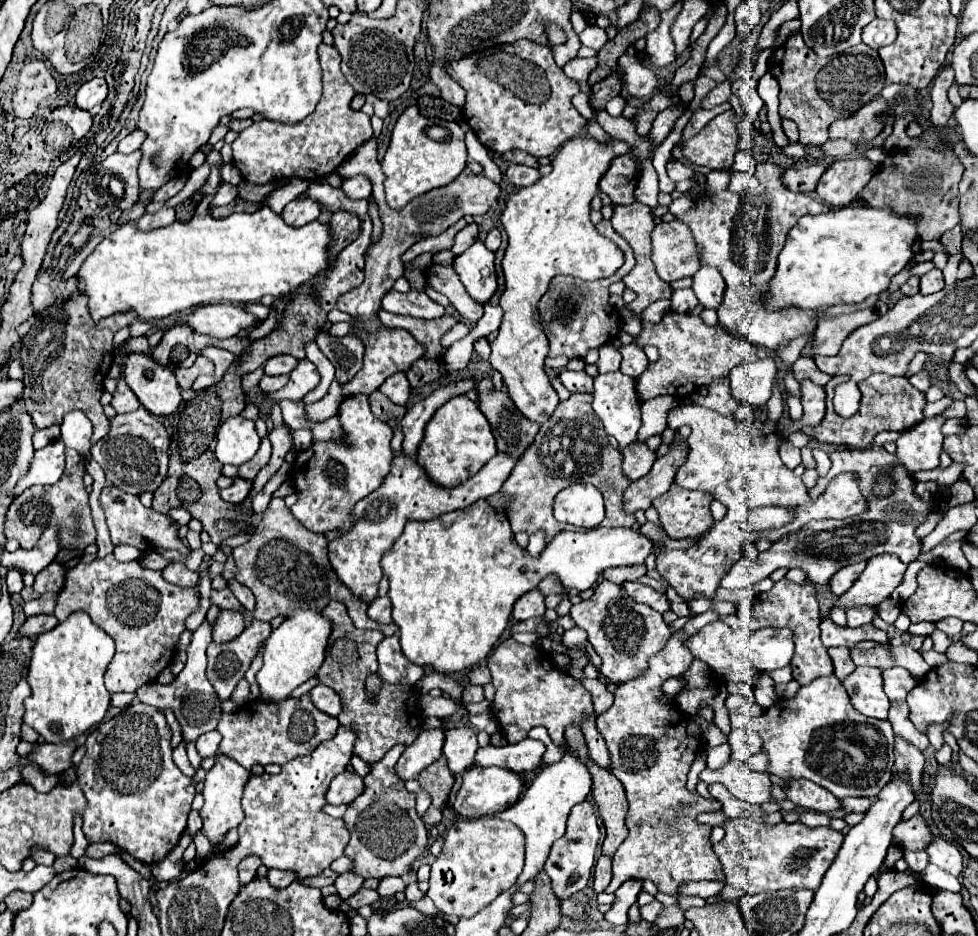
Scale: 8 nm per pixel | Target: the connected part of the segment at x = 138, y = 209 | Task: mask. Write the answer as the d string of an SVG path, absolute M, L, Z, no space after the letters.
M149 198L147 202L141 202L141 204L137 202L137 204L133 204L129 210L123 212L121 218L123 218L123 220L139 220L139 218L145 214L145 206L147 206L149 202L151 202L151 198Z

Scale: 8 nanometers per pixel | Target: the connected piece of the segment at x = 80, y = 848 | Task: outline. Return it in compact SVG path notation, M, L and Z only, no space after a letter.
M75 814L74 818L74 842L73 842L73 848L71 848L71 856L73 858L81 858L83 854L85 854L85 850L87 850L87 846L91 844L89 840L87 840L87 836L83 836L83 830L81 830L81 814Z

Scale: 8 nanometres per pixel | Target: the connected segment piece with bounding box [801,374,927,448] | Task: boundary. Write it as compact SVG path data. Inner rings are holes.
M873 374L871 378L863 380L859 384L861 390L861 406L859 412L851 418L841 418L835 410L833 410L833 388L841 382L845 382L845 376L833 376L831 382L827 382L825 392L827 392L827 414L825 420L821 422L821 426L817 428L801 428L805 434L813 436L817 442L821 444L835 444L835 446L849 446L849 448L869 448L873 444L873 438L883 432L883 430L893 430L893 432L901 432L901 430L909 430L913 426L917 426L919 422L925 420L923 416L923 408L927 404L927 398L923 392L919 392L917 388L913 388L909 384L907 378L903 376L887 376L887 374Z

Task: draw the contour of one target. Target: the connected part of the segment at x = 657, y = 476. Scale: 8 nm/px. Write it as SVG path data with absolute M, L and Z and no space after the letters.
M671 444L669 454L655 460L647 476L629 484L629 488L623 494L623 510L627 514L635 514L637 510L647 510L657 498L657 494L665 494L671 488L677 468L685 462L685 458L687 458L687 448L681 444Z

